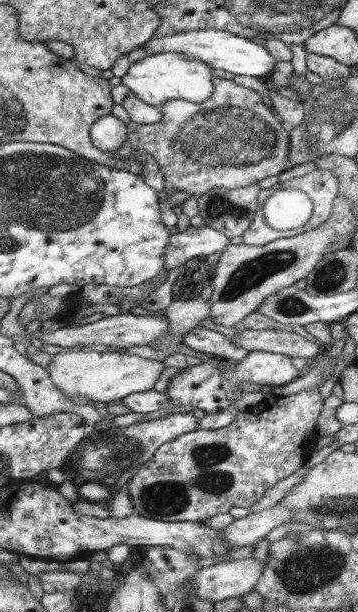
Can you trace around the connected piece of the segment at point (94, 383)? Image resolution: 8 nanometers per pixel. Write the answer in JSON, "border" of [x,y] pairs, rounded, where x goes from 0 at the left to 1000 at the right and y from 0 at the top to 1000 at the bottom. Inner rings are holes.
{"border":[[[260,570],[154,572],[151,583],[128,600],[148,627],[184,647],[240,647],[265,657],[332,657],[346,647],[380,641],[411,641],[427,631],[455,603],[450,590],[397,585],[355,577],[271,575]]]}

